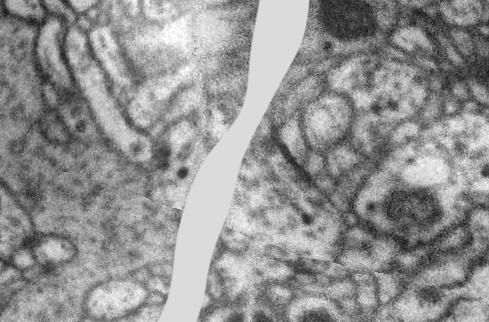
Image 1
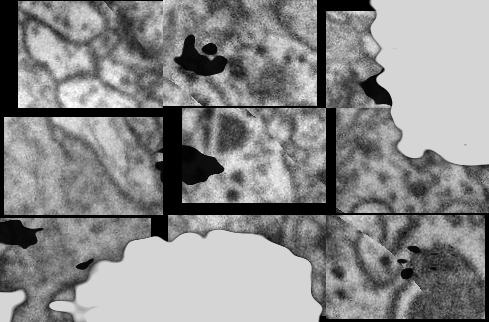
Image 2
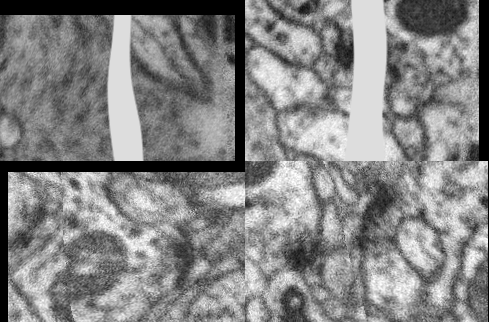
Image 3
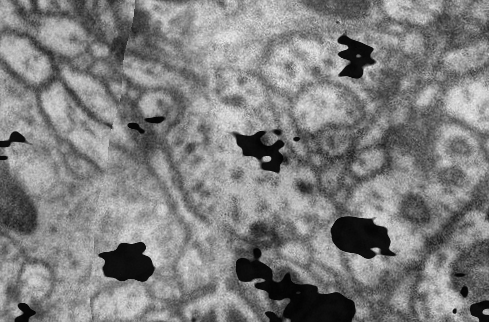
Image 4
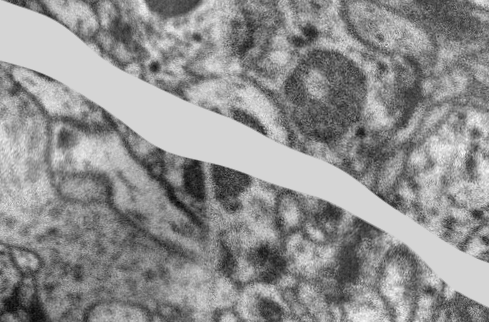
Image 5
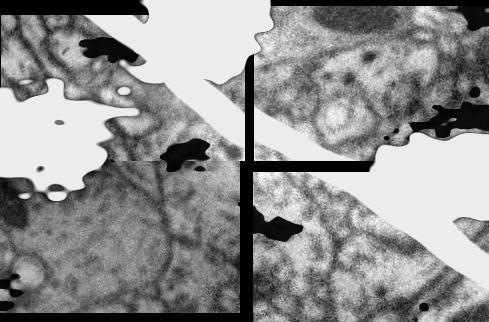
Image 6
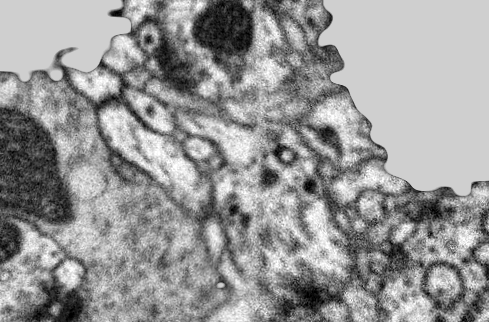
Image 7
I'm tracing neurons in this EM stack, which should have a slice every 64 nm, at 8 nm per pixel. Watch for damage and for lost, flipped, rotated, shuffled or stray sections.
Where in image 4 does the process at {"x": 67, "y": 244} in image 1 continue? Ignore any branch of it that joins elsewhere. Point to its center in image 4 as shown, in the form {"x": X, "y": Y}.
{"x": 35, "y": 281}

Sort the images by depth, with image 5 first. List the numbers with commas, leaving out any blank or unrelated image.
5, 3, 2, 7, 4, 6, 1

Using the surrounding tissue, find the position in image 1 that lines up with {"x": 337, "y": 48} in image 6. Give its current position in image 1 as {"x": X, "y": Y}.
{"x": 339, "y": 55}

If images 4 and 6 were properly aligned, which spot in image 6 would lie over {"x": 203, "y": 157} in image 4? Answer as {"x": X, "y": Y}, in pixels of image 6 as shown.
{"x": 192, "y": 179}

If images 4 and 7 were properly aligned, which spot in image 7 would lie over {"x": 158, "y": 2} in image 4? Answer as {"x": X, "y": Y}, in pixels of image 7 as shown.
{"x": 209, "y": 51}

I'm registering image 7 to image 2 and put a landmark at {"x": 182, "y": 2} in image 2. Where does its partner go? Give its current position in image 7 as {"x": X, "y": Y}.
{"x": 260, "y": 65}

